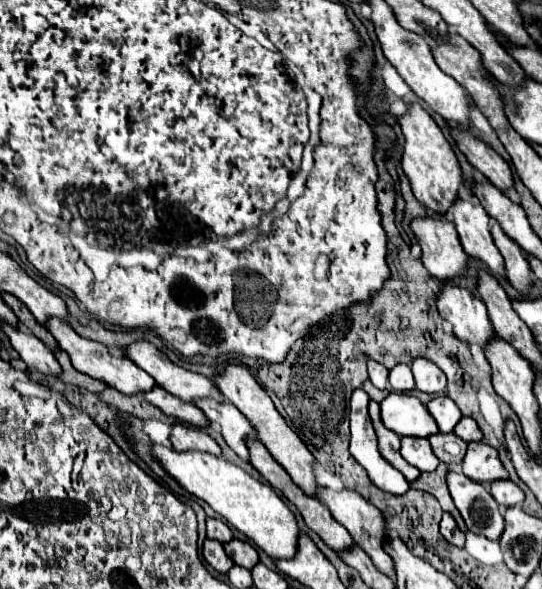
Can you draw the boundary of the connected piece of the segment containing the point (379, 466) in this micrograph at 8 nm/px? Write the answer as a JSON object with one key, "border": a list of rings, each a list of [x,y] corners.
{"border":[[[355,389],[349,401],[349,419],[351,419],[351,455],[359,461],[359,465],[369,473],[369,479],[383,491],[401,495],[409,489],[409,481],[389,465],[379,449],[377,437],[371,427],[371,419],[367,413],[369,395],[363,389]]]}

